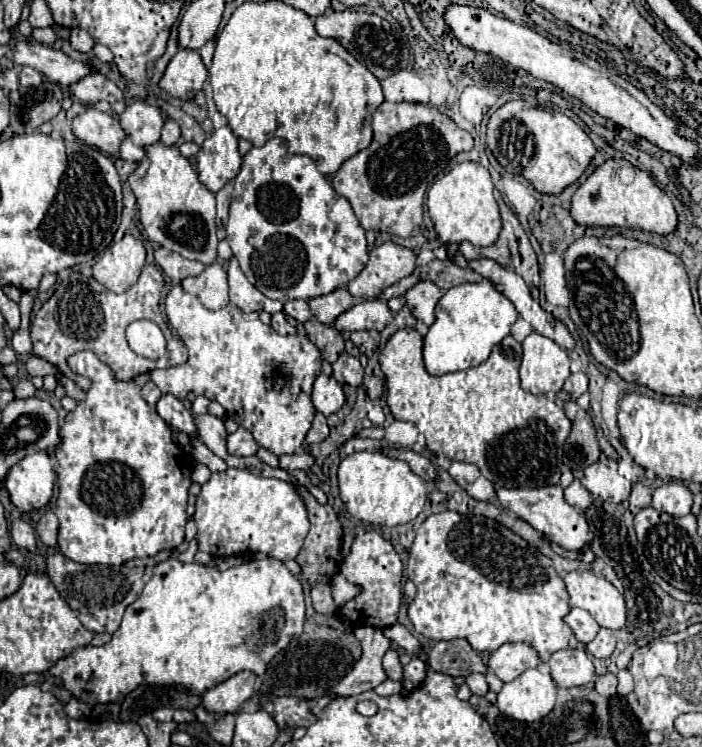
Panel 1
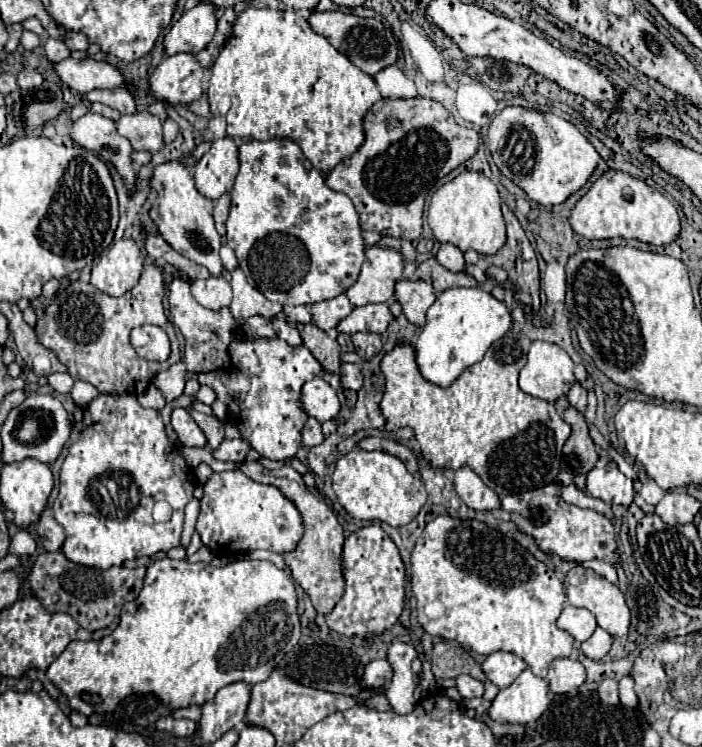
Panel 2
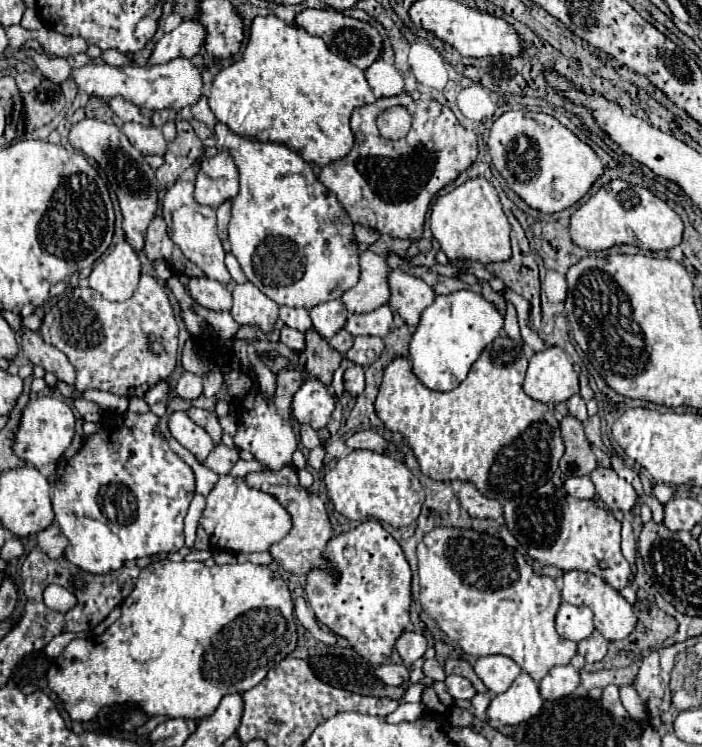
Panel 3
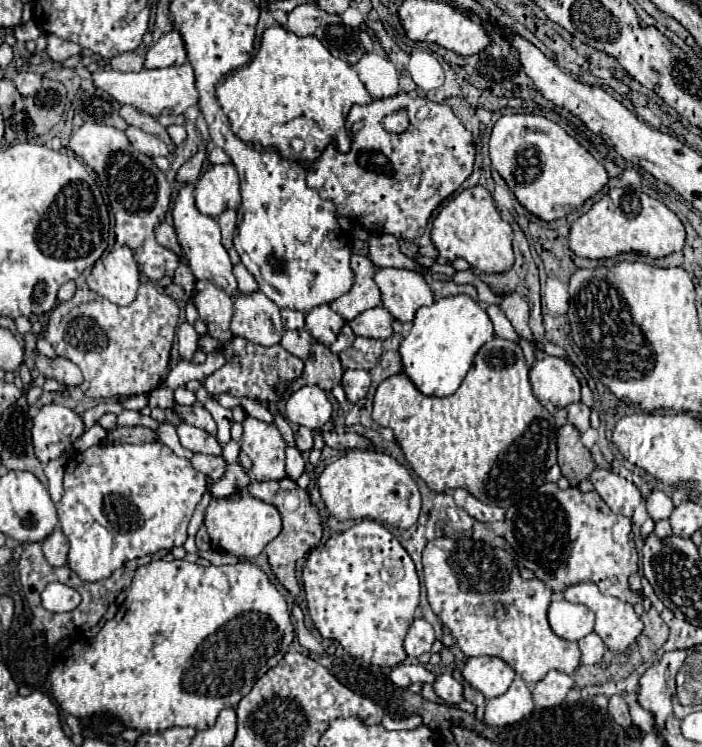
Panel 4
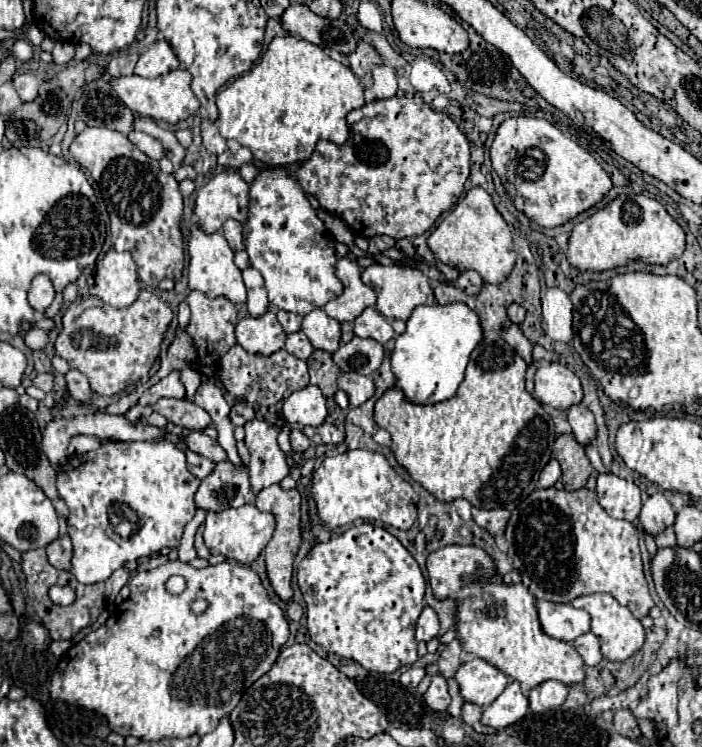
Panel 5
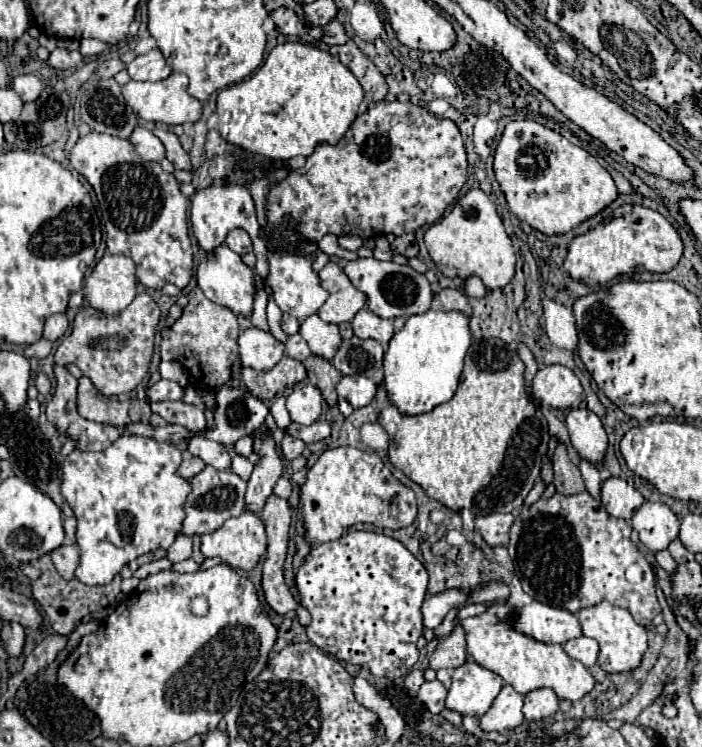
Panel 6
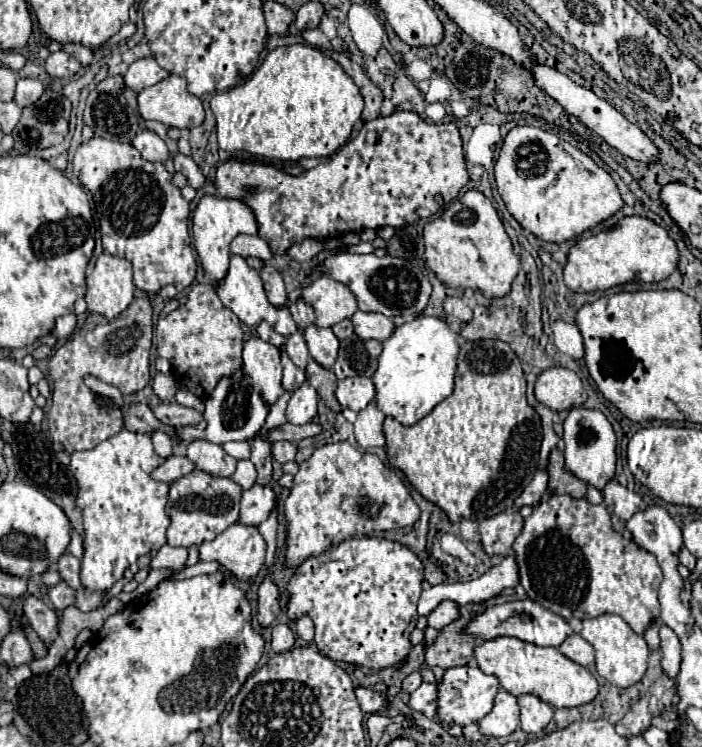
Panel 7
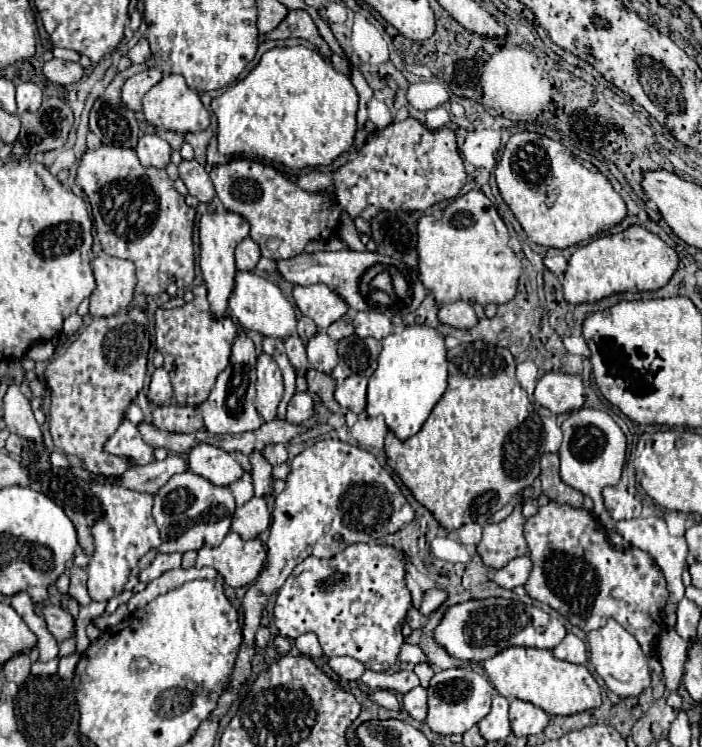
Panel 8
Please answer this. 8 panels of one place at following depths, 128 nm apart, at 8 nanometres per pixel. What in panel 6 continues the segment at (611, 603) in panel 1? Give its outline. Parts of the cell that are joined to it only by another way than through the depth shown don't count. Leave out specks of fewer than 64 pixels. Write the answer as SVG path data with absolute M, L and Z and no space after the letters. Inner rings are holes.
M602 600L596 606L590 608L582 608L578 612L578 620L584 628L584 636L594 638L600 644L600 654L598 654L598 662L602 666L602 670L606 672L624 672L624 670L632 670L640 664L642 654L646 652L646 628L640 626L638 622L634 622L634 618L630 616L628 610L618 608L606 600Z

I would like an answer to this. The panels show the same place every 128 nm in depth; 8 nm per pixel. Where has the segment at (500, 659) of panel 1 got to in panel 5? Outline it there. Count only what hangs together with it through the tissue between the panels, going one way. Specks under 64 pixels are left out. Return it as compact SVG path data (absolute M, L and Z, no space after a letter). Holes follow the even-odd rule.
M482 658L464 662L454 678L460 684L462 698L478 706L488 706L490 702L494 702L510 682L504 672Z

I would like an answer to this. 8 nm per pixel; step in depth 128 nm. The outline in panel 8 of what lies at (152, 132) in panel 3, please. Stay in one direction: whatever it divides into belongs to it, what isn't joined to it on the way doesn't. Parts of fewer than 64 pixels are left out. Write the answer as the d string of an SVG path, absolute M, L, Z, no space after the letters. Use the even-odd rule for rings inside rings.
M144 134L136 146L136 154L146 168L148 166L166 168L170 162L170 152L172 152L170 144L156 134Z

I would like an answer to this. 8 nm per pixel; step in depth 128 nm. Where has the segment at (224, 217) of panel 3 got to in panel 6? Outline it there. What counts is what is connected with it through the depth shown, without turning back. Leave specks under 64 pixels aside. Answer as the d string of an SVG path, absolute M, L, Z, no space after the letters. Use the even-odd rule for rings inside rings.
M236 228L236 230L228 232L228 236L226 236L226 244L228 244L236 254L252 252L252 240L250 240L250 236L248 236L242 228Z

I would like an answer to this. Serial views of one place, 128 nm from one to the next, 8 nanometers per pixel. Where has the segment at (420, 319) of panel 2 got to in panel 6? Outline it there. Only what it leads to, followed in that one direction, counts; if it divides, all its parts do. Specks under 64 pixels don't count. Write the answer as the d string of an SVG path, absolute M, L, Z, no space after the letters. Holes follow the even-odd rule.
M358 258L344 266L344 272L352 280L352 284L368 294L368 308L378 314L380 318L398 318L398 316L412 316L426 312L432 304L432 290L430 282L424 274L418 274L410 266L402 266L396 262L382 262L376 258Z

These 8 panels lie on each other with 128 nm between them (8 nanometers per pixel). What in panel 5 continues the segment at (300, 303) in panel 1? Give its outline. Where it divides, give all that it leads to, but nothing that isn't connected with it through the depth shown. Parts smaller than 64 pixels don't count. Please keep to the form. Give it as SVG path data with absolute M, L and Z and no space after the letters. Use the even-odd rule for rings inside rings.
M280 310L280 312L278 312L278 322L282 324L282 328L284 328L286 334L292 334L292 332L298 332L298 330L300 330L300 326L302 326L302 316L300 316L300 314L294 314L294 312Z

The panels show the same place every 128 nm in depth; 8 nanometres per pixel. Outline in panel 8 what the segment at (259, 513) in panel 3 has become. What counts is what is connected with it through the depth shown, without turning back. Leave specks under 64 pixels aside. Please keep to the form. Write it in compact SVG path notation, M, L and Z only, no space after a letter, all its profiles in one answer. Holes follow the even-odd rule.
M228 532L220 546L204 546L198 550L196 566L212 566L232 588L254 582L266 560L266 548L260 538L244 540L236 532Z

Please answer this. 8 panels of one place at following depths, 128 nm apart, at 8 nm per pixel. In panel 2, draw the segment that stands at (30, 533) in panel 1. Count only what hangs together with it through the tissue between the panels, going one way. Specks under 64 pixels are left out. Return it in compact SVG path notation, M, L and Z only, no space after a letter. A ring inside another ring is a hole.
M20 528L14 536L12 536L12 544L10 544L10 554L16 554L16 556L24 556L24 554L34 554L36 552L36 540L34 536L26 530L26 528Z

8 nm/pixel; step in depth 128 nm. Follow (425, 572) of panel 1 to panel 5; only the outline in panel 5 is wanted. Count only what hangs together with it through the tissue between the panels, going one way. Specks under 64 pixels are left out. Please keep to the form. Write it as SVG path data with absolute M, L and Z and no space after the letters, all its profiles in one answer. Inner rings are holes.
M444 546L428 560L428 582L434 598L456 602L456 632L464 652L476 654L518 680L524 692L546 680L560 680L568 686L584 680L584 662L572 642L548 636L538 620L536 596L524 584L506 584L496 572L494 560L476 546Z

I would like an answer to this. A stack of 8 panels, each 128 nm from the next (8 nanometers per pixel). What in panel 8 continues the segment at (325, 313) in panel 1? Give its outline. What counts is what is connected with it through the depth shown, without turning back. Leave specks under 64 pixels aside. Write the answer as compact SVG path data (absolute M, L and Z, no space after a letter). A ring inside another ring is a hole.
M318 330L310 340L308 340L308 362L312 368L318 372L330 374L336 366L338 354L336 354L336 342L324 332Z

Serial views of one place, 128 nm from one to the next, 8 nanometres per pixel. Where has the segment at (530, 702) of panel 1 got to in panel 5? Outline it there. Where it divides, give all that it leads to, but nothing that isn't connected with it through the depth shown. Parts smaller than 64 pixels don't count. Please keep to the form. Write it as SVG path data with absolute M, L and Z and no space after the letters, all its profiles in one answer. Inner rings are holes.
M510 682L508 688L490 704L484 708L482 724L492 726L496 730L506 728L518 720L522 720L528 714L528 698L520 690L520 682Z

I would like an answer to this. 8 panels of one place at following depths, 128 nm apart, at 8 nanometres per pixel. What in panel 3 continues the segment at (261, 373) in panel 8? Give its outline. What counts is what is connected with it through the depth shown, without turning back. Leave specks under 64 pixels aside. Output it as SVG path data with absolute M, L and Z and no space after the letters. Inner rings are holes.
M252 282L236 284L232 294L234 306L230 314L238 324L260 326L264 332L270 332L274 328L274 322L278 318L278 304L264 296Z

